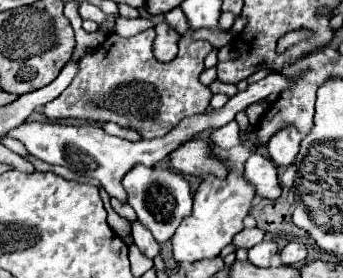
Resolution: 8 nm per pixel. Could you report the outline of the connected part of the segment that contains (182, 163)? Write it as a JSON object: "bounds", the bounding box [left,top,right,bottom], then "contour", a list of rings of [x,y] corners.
{"bounds":[168,137,228,179],"contour":[[[192,137],[174,149],[168,155],[168,167],[180,175],[194,175],[198,179],[206,179],[210,175],[226,179],[228,173],[226,159],[220,159],[216,153],[212,153],[210,141],[200,137]]]}

